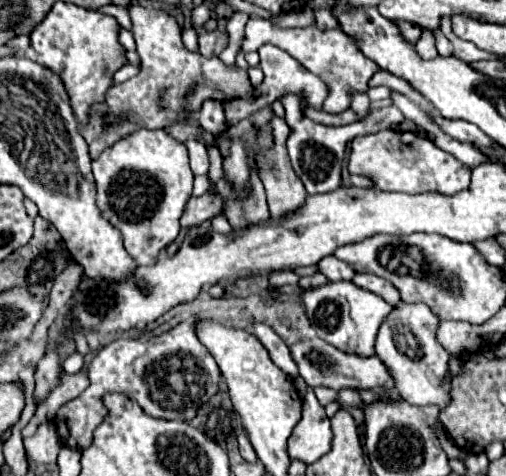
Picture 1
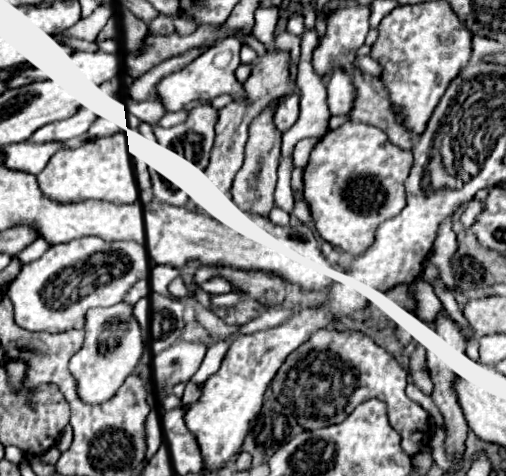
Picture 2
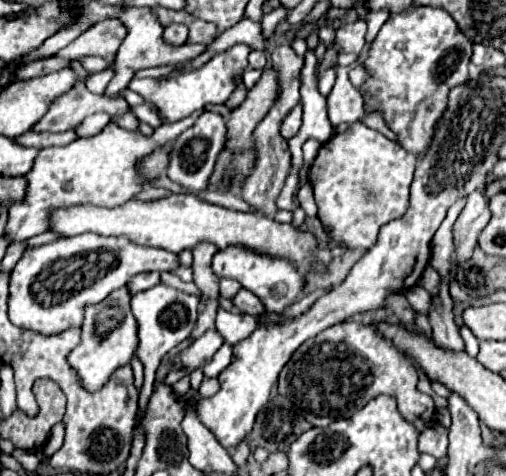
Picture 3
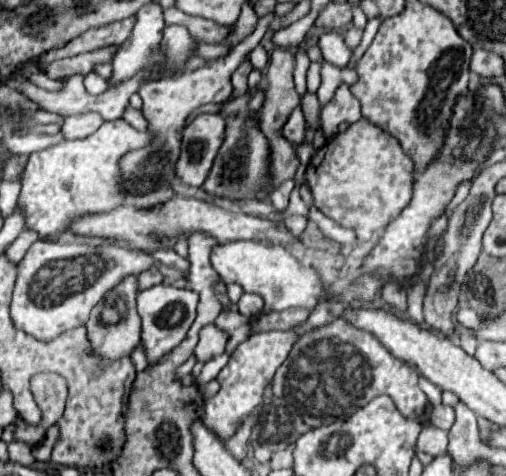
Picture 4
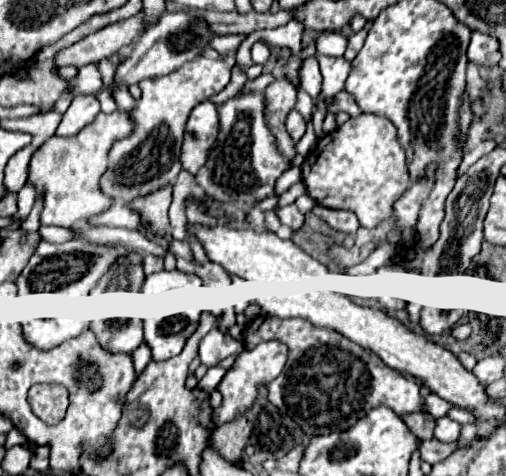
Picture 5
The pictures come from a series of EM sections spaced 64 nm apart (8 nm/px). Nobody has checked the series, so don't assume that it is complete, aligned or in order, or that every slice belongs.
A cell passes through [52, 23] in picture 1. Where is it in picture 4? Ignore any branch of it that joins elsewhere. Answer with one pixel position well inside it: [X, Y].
[418, 66]

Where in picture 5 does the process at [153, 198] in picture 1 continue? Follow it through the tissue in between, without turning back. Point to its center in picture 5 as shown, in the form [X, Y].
[358, 167]

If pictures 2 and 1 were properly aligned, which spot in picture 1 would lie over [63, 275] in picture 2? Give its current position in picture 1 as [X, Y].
[450, 269]

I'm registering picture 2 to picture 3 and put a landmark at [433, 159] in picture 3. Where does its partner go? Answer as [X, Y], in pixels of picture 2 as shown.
[431, 155]

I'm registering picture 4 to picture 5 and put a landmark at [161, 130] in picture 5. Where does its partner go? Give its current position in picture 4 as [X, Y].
[162, 140]

